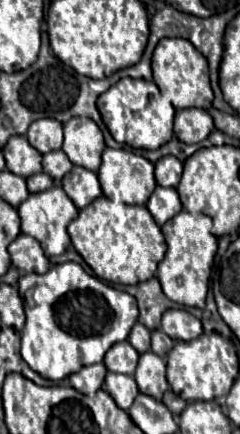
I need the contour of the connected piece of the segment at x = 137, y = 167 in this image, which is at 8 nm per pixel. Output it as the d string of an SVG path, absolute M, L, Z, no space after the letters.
M106 147L98 169L102 193L128 205L144 205L156 187L154 165L128 149Z

